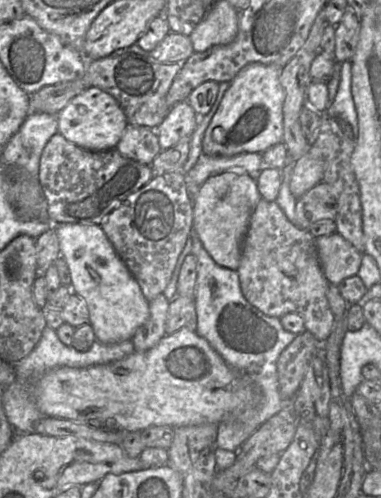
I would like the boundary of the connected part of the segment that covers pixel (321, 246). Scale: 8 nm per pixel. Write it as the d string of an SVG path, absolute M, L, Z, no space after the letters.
M340 234L316 238L320 264L329 284L338 285L344 279L357 275L362 254Z

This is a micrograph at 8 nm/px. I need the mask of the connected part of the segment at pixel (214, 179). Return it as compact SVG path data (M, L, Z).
M233 171L209 177L200 187L193 200L193 231L218 265L238 269L250 217L261 198L256 180Z

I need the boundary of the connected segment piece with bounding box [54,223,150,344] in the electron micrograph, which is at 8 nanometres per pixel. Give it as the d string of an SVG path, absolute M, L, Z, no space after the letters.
M61 223L54 224L62 257L71 274L71 291L87 304L89 324L95 337L105 344L132 339L136 330L149 317L149 301L118 256L100 225Z

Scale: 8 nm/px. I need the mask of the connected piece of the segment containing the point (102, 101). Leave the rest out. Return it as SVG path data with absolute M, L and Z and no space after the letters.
M89 87L72 98L57 114L58 133L89 151L112 150L128 125L127 117L114 97L97 87Z

